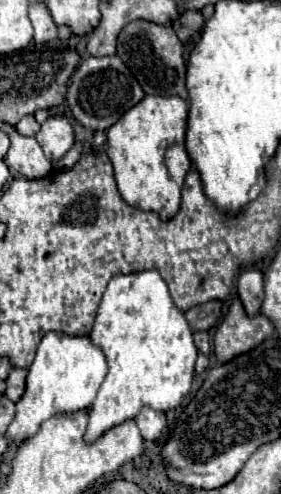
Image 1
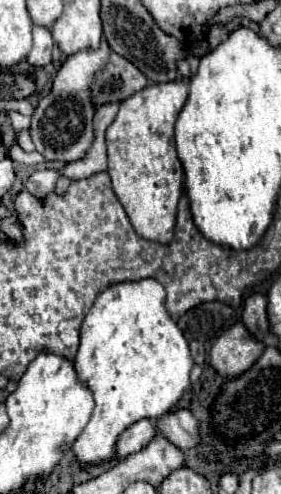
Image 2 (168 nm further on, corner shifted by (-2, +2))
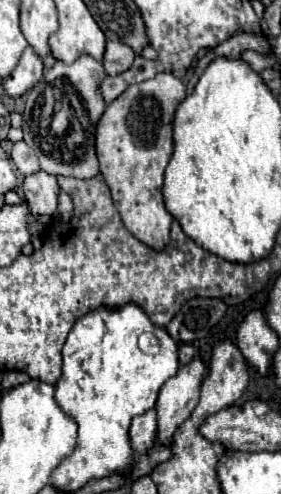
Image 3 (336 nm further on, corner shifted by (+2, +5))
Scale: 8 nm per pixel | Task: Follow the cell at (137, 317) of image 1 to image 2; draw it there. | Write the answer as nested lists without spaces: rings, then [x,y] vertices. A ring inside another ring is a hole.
[[[154,279],[118,283],[100,293],[84,317],[84,323],[80,327],[80,347],[74,357],[74,369],[78,381],[92,391],[96,407],[86,429],[72,445],[74,459],[82,465],[82,469],[116,459],[116,441],[124,429],[144,417],[158,419],[160,415],[166,415],[190,387],[190,369],[194,361],[188,351],[188,341],[164,307],[164,299],[166,291]]]

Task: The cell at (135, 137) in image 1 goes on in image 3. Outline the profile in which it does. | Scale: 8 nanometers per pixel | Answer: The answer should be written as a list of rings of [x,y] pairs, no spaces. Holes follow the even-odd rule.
[[[156,74],[150,80],[126,88],[114,102],[110,102],[96,128],[96,154],[100,160],[100,172],[112,192],[114,206],[118,208],[124,226],[140,242],[148,244],[154,250],[162,250],[170,240],[172,214],[166,210],[162,198],[164,170],[172,158],[172,120],[176,106],[186,98],[186,86],[174,74]]]

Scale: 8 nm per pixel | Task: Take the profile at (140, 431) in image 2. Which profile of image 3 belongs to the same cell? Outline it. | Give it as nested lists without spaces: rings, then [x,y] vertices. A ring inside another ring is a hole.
[[[148,410],[132,420],[130,446],[136,454],[146,454],[156,442],[156,410]]]

